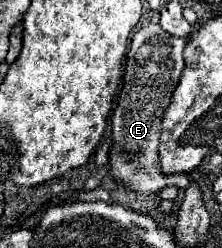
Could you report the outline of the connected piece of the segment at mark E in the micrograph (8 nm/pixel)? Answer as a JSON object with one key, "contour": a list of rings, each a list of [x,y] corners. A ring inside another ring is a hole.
{"contour":[[[148,23],[138,29],[130,41],[126,55],[124,85],[112,111],[112,147],[110,147],[110,175],[118,187],[136,195],[152,195],[164,187],[188,185],[188,175],[160,175],[156,167],[156,147],[160,147],[160,115],[172,101],[172,91],[184,71],[182,49],[188,39],[168,35],[160,25]]]}

